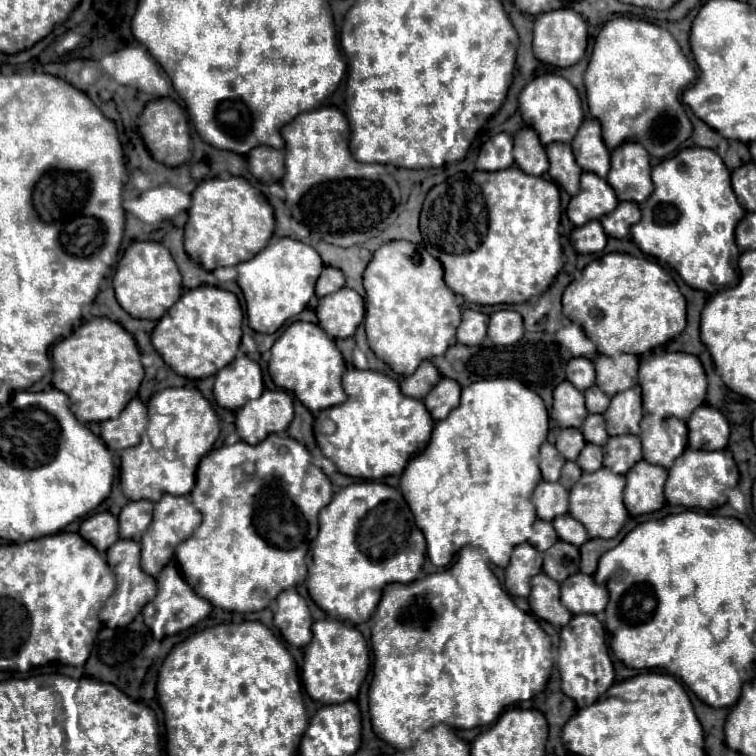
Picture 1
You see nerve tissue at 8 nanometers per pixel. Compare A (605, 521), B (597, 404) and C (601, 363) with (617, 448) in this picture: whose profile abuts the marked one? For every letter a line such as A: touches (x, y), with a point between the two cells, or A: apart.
A: touches (612, 471)
B: apart
C: apart

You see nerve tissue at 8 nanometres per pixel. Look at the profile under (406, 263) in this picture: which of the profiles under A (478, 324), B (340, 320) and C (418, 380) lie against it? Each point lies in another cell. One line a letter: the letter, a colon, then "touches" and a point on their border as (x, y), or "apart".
A: touches (458, 325)
B: touches (364, 312)
C: touches (416, 369)

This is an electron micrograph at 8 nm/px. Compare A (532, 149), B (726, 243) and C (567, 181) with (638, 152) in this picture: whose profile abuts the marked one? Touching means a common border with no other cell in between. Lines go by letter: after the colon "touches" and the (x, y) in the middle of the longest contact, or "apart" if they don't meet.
A: apart
B: touches (652, 186)
C: apart

